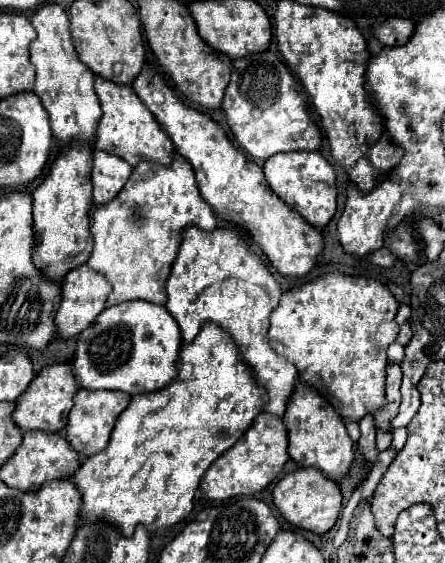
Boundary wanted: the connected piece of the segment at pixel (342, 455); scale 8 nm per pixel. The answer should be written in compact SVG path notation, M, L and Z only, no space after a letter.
M297 380L283 414L283 422L289 432L289 456L299 466L319 468L331 480L341 480L349 472L355 444L345 430L343 418L329 406L329 402L325 402L325 398L321 398L321 394L317 394L317 390Z

